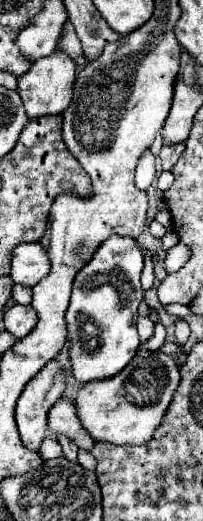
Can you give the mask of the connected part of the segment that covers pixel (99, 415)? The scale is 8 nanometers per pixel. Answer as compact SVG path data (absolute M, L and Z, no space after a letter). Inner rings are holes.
M141 348L133 362L129 362L129 366L125 366L125 370L121 370L121 374L107 378L107 380L95 380L89 384L83 384L77 390L75 396L75 410L77 410L77 418L81 420L81 426L91 434L91 438L95 442L111 442L111 444L145 444L149 442L149 438L153 436L153 430L161 424L161 418L173 398L173 392L179 384L179 366L173 360L173 356L157 350L145 350Z

